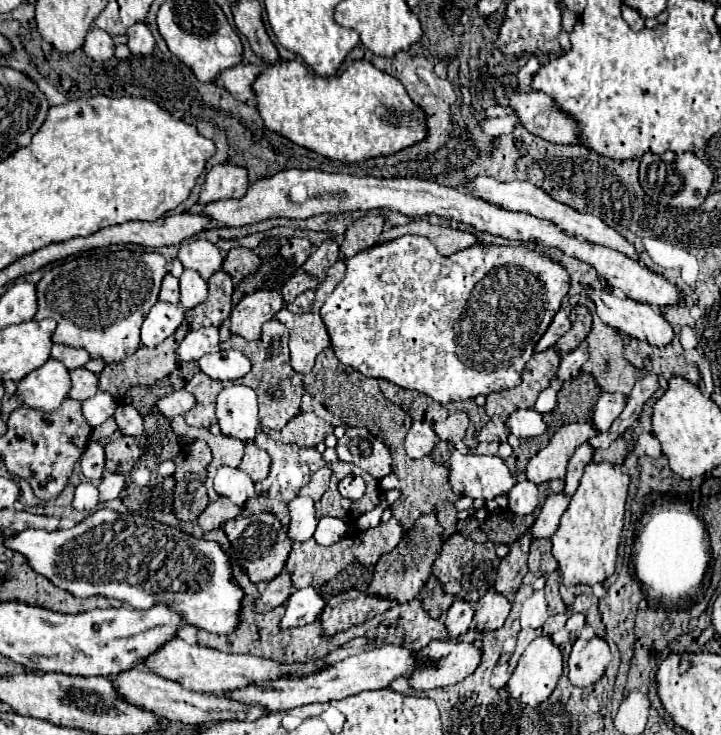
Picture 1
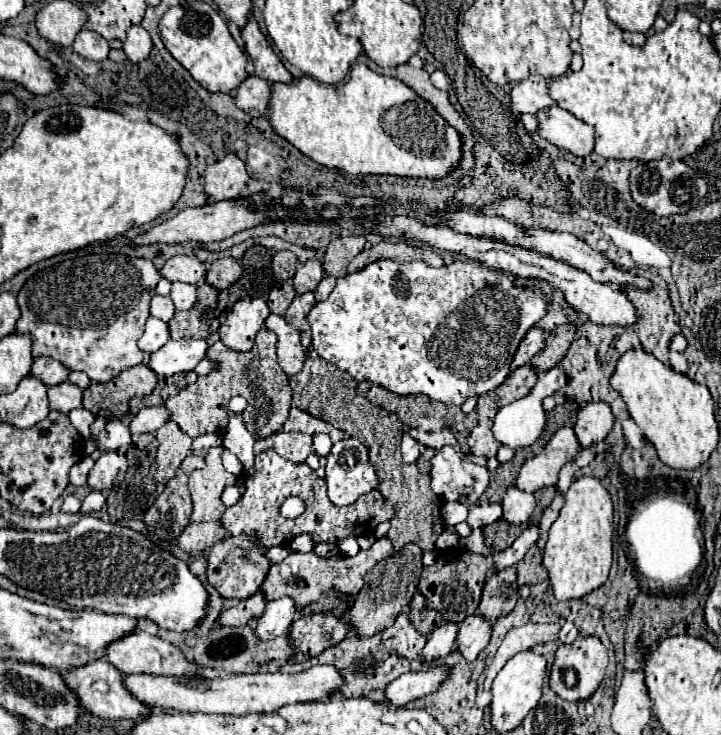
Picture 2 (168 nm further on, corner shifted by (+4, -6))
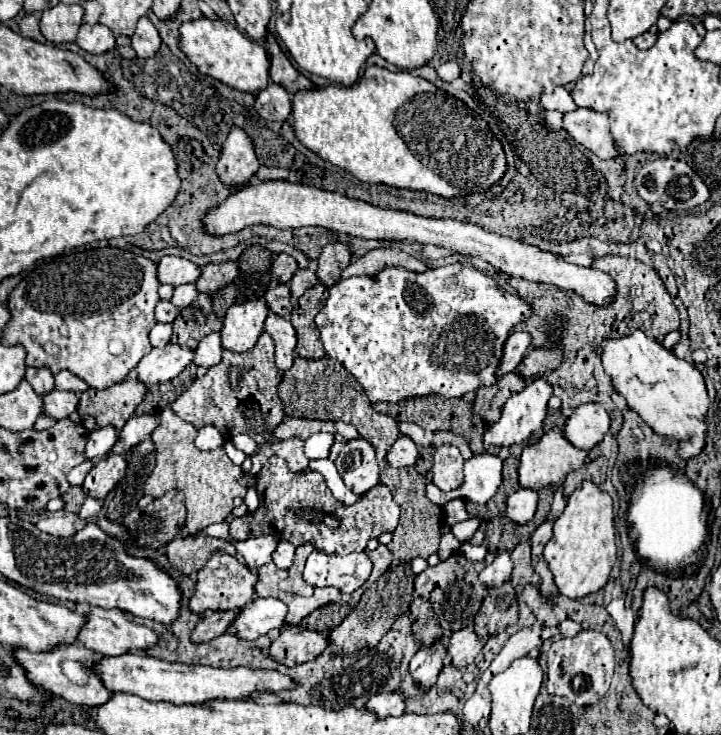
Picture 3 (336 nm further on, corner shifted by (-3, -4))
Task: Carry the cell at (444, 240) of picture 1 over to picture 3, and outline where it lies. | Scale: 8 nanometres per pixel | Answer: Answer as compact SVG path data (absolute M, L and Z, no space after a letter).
M375 249L375 251L369 251L367 255L359 257L351 265L347 265L347 269L343 269L343 273L341 273L341 279L349 279L353 275L375 275L375 273L381 273L385 267L403 267L403 269L415 271L415 273L421 273L427 269L423 265L423 261L407 255L405 251Z

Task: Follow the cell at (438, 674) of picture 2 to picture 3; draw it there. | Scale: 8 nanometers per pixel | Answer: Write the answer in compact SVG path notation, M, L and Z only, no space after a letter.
M393 691L393 693L377 693L375 697L371 697L365 705L367 711L375 713L377 717L389 717L389 715L403 715L403 693Z

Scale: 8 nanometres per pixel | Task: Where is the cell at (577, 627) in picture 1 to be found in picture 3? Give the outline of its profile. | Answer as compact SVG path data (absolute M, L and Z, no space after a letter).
M565 619L565 621L561 621L559 631L561 631L563 637L575 637L581 631L581 625L575 623L575 621L571 621L571 619Z

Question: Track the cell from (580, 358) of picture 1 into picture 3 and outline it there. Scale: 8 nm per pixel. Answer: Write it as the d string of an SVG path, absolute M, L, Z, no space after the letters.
M535 379L521 393L513 395L505 403L501 419L497 423L493 423L493 425L487 427L487 431L483 435L485 449L489 449L489 447L509 447L513 443L523 443L525 439L531 437L531 433L535 433L537 429L541 429L545 413L547 413L547 401L549 401L551 393L553 393L553 389L551 389L551 385L545 379Z

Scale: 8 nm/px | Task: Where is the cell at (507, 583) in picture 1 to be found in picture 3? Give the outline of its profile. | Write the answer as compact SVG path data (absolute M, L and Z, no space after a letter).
M511 583L489 589L479 613L475 615L475 635L479 639L497 635L517 621L517 595Z

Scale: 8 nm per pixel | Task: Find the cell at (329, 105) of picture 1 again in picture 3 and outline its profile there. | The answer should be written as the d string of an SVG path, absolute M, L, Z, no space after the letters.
M371 65L365 69L359 85L329 85L323 89L301 91L293 97L293 129L297 139L307 149L317 153L321 159L353 173L359 181L369 185L385 183L397 189L425 191L431 195L453 199L487 191L491 185L499 183L499 179L507 171L507 157L501 141L495 139L489 125L483 123L481 115L477 115L473 109L467 109L463 101L457 101L453 95L447 95L427 79L415 77L409 71L393 73L389 69Z

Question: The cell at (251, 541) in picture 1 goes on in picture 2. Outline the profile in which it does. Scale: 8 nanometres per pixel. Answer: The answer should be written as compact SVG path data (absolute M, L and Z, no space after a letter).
M238 535L224 537L220 543L214 543L208 551L208 581L220 591L226 599L248 599L260 591L264 583L264 575L268 575L268 567L272 565L266 557L266 547L258 541L256 535Z

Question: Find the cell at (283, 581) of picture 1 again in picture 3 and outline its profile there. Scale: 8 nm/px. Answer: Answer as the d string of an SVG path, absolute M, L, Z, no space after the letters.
M215 611L215 613L207 613L197 623L197 627L193 629L191 641L193 643L205 643L205 641L211 641L211 639L223 635L231 627L231 623L235 621L235 617L237 617L235 611Z

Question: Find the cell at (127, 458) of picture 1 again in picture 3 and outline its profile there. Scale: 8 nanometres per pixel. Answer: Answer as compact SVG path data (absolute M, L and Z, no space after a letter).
M109 455L101 463L97 463L85 477L81 489L85 497L105 499L105 495L119 483L119 479L125 475L127 463L121 455Z

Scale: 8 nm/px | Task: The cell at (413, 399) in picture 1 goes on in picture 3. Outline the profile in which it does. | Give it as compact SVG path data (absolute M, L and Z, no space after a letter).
M427 395L427 397L417 397L417 399L405 399L399 403L377 403L373 405L375 411L391 415L395 421L409 421L415 423L427 431L453 431L457 435L464 437L473 453L483 453L483 435L486 430L486 424L481 421L481 417L473 411L471 403L463 403L461 399L447 399L439 395Z

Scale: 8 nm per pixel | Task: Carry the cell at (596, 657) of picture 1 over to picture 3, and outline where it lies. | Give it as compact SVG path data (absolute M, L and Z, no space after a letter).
M579 631L571 639L557 639L547 651L547 691L549 695L567 697L575 705L595 705L609 689L615 657L613 645L599 631Z

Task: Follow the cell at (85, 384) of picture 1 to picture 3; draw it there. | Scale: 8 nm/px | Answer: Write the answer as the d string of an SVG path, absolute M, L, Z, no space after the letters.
M51 391L43 395L43 415L53 417L53 419L63 419L69 417L77 411L79 397L77 393L71 391Z

